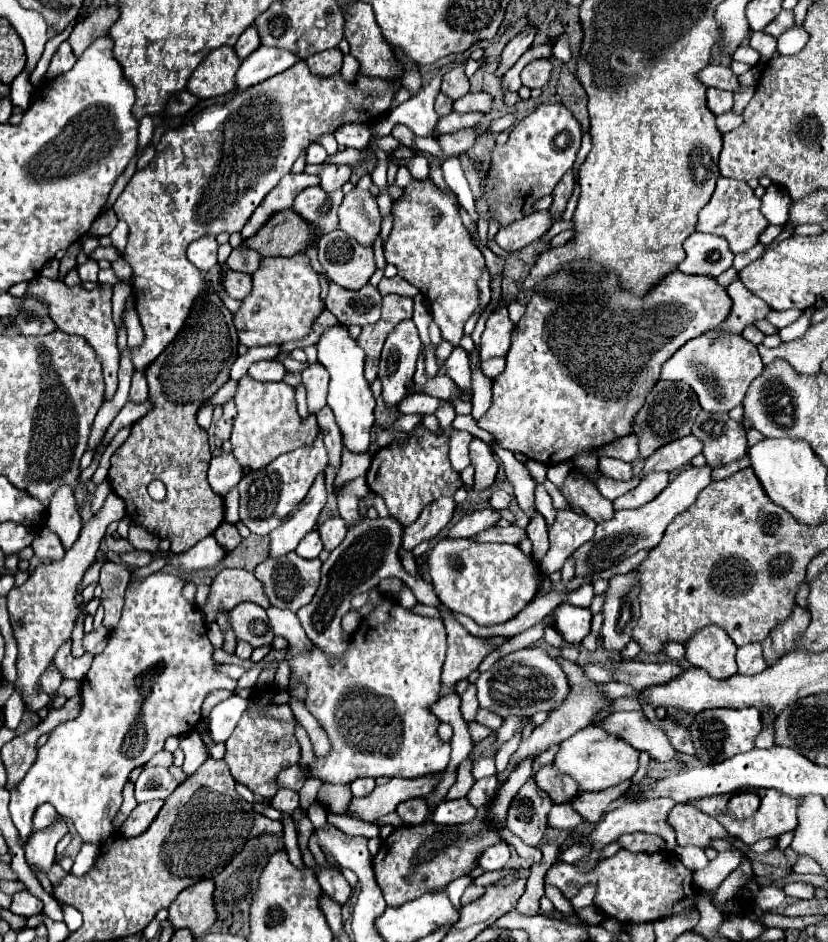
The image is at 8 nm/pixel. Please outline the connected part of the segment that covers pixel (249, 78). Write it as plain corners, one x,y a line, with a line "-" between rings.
260,46
246,60
242,60
236,72
236,90
248,90
250,86
280,74
282,70
294,66
296,62
298,58
292,52

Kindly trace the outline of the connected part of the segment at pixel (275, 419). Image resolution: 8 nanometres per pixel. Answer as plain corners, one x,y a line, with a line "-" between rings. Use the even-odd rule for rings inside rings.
246,374
238,382
238,392
234,396
234,402
238,408
238,416
232,426
230,442
232,442
232,454
236,456
242,468
258,470
270,464
280,454
314,444
314,440
318,438
316,416
308,414
306,420
300,418
294,400
294,388
284,382
264,384
264,382
256,382

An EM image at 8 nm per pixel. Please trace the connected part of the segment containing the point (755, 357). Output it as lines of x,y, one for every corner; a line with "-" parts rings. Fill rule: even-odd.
720,328
706,332
704,336
698,336
690,340
690,344
684,344
664,366
662,366
662,378
664,380
684,380
690,384
690,388
698,394
700,406
704,412
718,414
718,412
730,412
734,406
740,406
750,382
760,376
764,364
760,360
758,348
744,340
742,336
718,336

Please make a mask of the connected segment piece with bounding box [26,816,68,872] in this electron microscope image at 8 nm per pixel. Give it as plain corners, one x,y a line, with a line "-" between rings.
56,818
52,826
44,828
44,830
36,830
28,836
26,840
26,848
30,850
30,866
36,866
44,872
48,872
48,868
54,862
54,850
56,844
60,842
60,838
68,832
64,818

